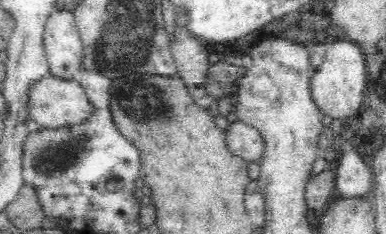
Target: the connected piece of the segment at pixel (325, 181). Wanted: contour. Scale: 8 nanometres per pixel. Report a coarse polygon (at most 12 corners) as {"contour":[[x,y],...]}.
{"contour":[[332,167],[312,175],[305,187],[308,208],[319,216],[335,196]]}

